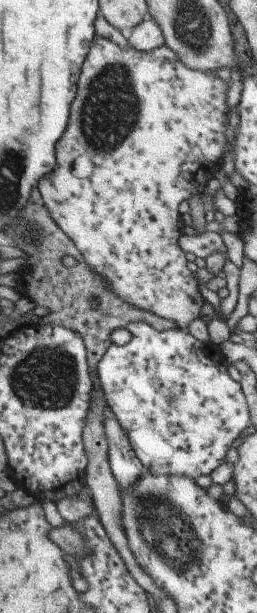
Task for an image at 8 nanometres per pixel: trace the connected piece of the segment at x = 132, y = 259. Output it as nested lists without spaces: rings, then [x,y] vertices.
[[[98,38],[94,40],[88,58],[82,66],[80,72],[80,82],[78,82],[78,94],[76,100],[72,102],[70,108],[70,124],[60,138],[56,146],[56,168],[38,184],[40,195],[44,200],[44,205],[50,217],[70,241],[78,248],[78,252],[84,256],[84,262],[92,272],[102,276],[106,284],[110,284],[110,290],[124,300],[126,304],[132,304],[138,310],[152,312],[160,318],[172,320],[178,329],[186,330],[190,322],[202,319],[202,306],[205,301],[198,288],[197,278],[187,267],[188,260],[184,250],[177,244],[177,240],[182,236],[182,222],[180,207],[182,200],[188,200],[192,194],[202,192],[207,185],[207,181],[213,178],[213,173],[220,169],[222,154],[226,148],[226,119],[229,118],[228,102],[226,94],[229,91],[229,84],[226,84],[217,72],[202,72],[202,70],[192,70],[180,62],[176,52],[172,52],[168,46],[163,45],[150,52],[140,52],[132,46],[120,48],[108,38]]]

